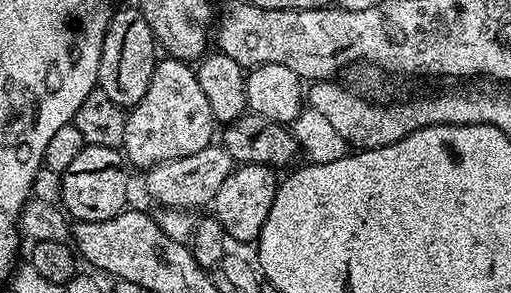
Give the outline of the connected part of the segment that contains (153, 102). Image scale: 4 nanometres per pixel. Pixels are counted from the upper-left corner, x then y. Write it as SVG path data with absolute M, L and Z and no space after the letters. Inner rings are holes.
M163 58L156 63L145 98L127 112L121 151L128 165L136 164L140 170L146 170L212 147L211 135L215 128L217 132L213 110L209 110L201 82L195 77L195 68L181 60Z

